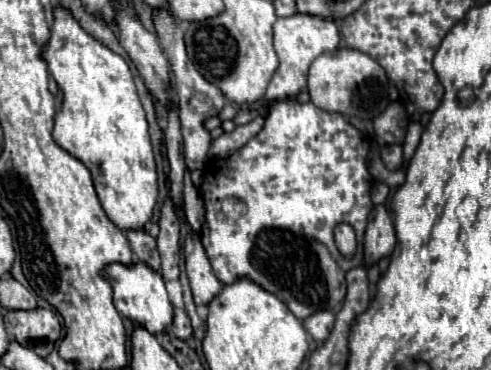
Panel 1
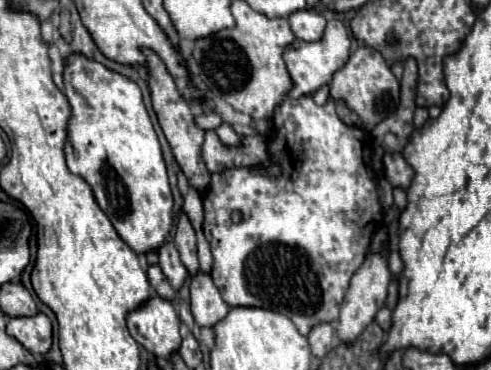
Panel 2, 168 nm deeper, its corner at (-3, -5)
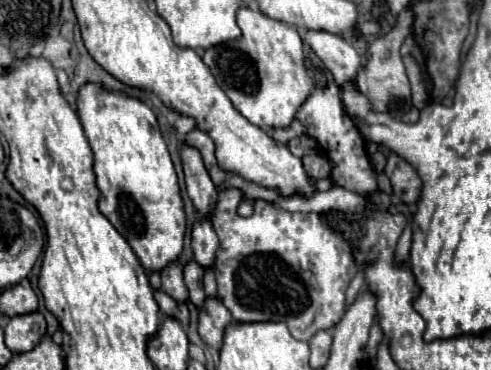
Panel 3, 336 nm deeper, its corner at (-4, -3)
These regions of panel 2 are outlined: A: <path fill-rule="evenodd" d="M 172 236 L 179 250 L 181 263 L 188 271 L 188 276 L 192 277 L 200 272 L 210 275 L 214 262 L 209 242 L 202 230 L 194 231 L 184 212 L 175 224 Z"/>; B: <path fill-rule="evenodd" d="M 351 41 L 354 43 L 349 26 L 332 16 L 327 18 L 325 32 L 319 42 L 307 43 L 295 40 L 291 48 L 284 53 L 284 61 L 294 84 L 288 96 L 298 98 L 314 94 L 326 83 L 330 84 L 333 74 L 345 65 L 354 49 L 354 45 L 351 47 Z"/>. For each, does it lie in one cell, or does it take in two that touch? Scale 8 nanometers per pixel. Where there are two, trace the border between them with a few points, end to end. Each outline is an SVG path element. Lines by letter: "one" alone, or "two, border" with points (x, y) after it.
A: two, border (196, 232), (195, 241), (200, 271)
B: one

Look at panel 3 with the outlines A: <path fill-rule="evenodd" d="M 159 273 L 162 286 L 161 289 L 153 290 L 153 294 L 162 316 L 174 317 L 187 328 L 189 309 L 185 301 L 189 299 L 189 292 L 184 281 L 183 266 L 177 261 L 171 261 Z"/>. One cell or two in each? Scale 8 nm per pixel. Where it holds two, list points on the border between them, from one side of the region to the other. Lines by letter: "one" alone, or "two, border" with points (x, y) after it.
A: two, border (161, 289), (177, 300), (184, 302)

